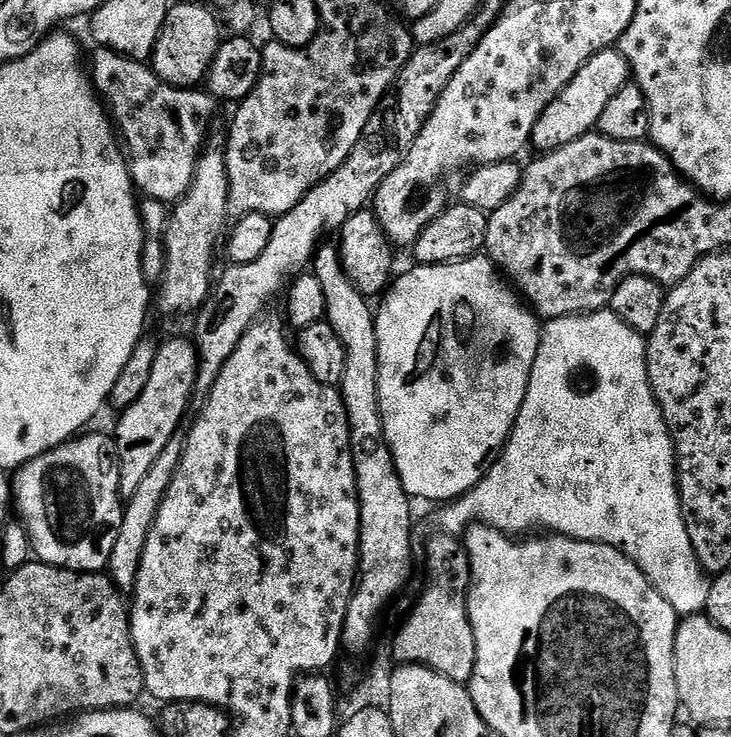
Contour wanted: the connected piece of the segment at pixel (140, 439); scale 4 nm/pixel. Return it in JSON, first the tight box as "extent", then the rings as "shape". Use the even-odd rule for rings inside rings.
{"extent":[114,339,200,498],"shape":[[[191,339],[168,340],[156,349],[154,367],[150,370],[150,382],[146,382],[146,390],[142,390],[138,402],[134,406],[123,409],[119,413],[120,421],[114,431],[116,445],[116,464],[120,468],[118,486],[121,497],[127,498],[138,490],[142,478],[158,462],[158,454],[166,450],[170,438],[181,431],[180,423],[188,412],[188,399],[193,399],[196,391],[196,375],[200,369],[200,359],[196,353],[196,345]]]}

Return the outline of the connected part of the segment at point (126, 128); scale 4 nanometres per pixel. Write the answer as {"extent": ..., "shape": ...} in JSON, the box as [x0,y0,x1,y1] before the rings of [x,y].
{"extent":[90,50,217,205],"shape":[[[107,50],[93,54],[90,79],[118,133],[137,193],[175,205],[190,190],[217,101],[204,90],[172,88],[162,83],[147,63]]]}

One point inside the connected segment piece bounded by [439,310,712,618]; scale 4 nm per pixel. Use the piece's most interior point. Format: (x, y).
(598, 464)

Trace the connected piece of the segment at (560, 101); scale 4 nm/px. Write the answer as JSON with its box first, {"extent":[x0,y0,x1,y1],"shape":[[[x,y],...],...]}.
{"extent":[531,48,630,153],"shape":[[[607,48],[590,58],[582,70],[578,70],[576,77],[569,82],[566,90],[546,106],[542,118],[532,131],[531,147],[537,148],[537,153],[553,152],[578,138],[589,135],[596,128],[598,118],[602,118],[602,110],[606,110],[610,98],[622,90],[622,86],[630,83],[630,73],[626,58],[616,48]]]}

